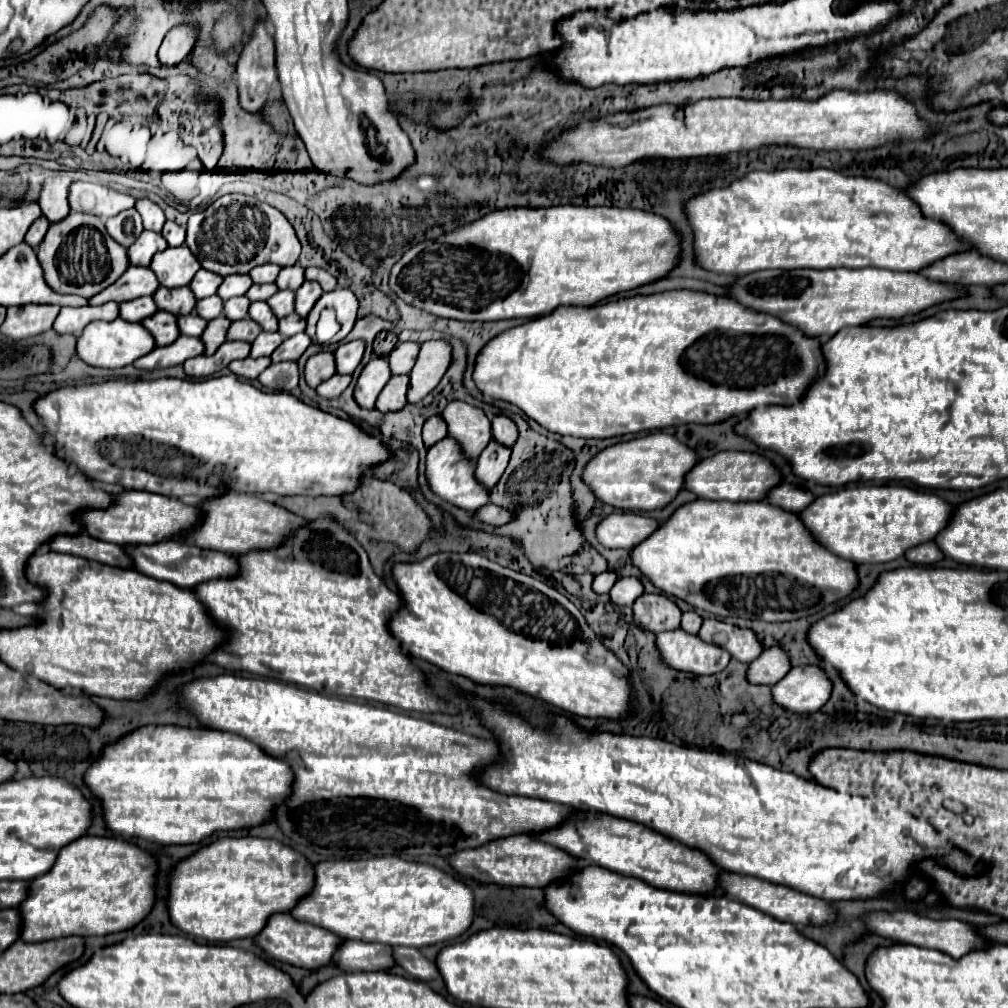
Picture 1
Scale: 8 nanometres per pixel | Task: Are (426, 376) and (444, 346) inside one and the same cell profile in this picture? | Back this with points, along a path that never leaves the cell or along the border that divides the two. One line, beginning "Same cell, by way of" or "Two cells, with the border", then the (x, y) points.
Same cell, by way of (434, 361)

